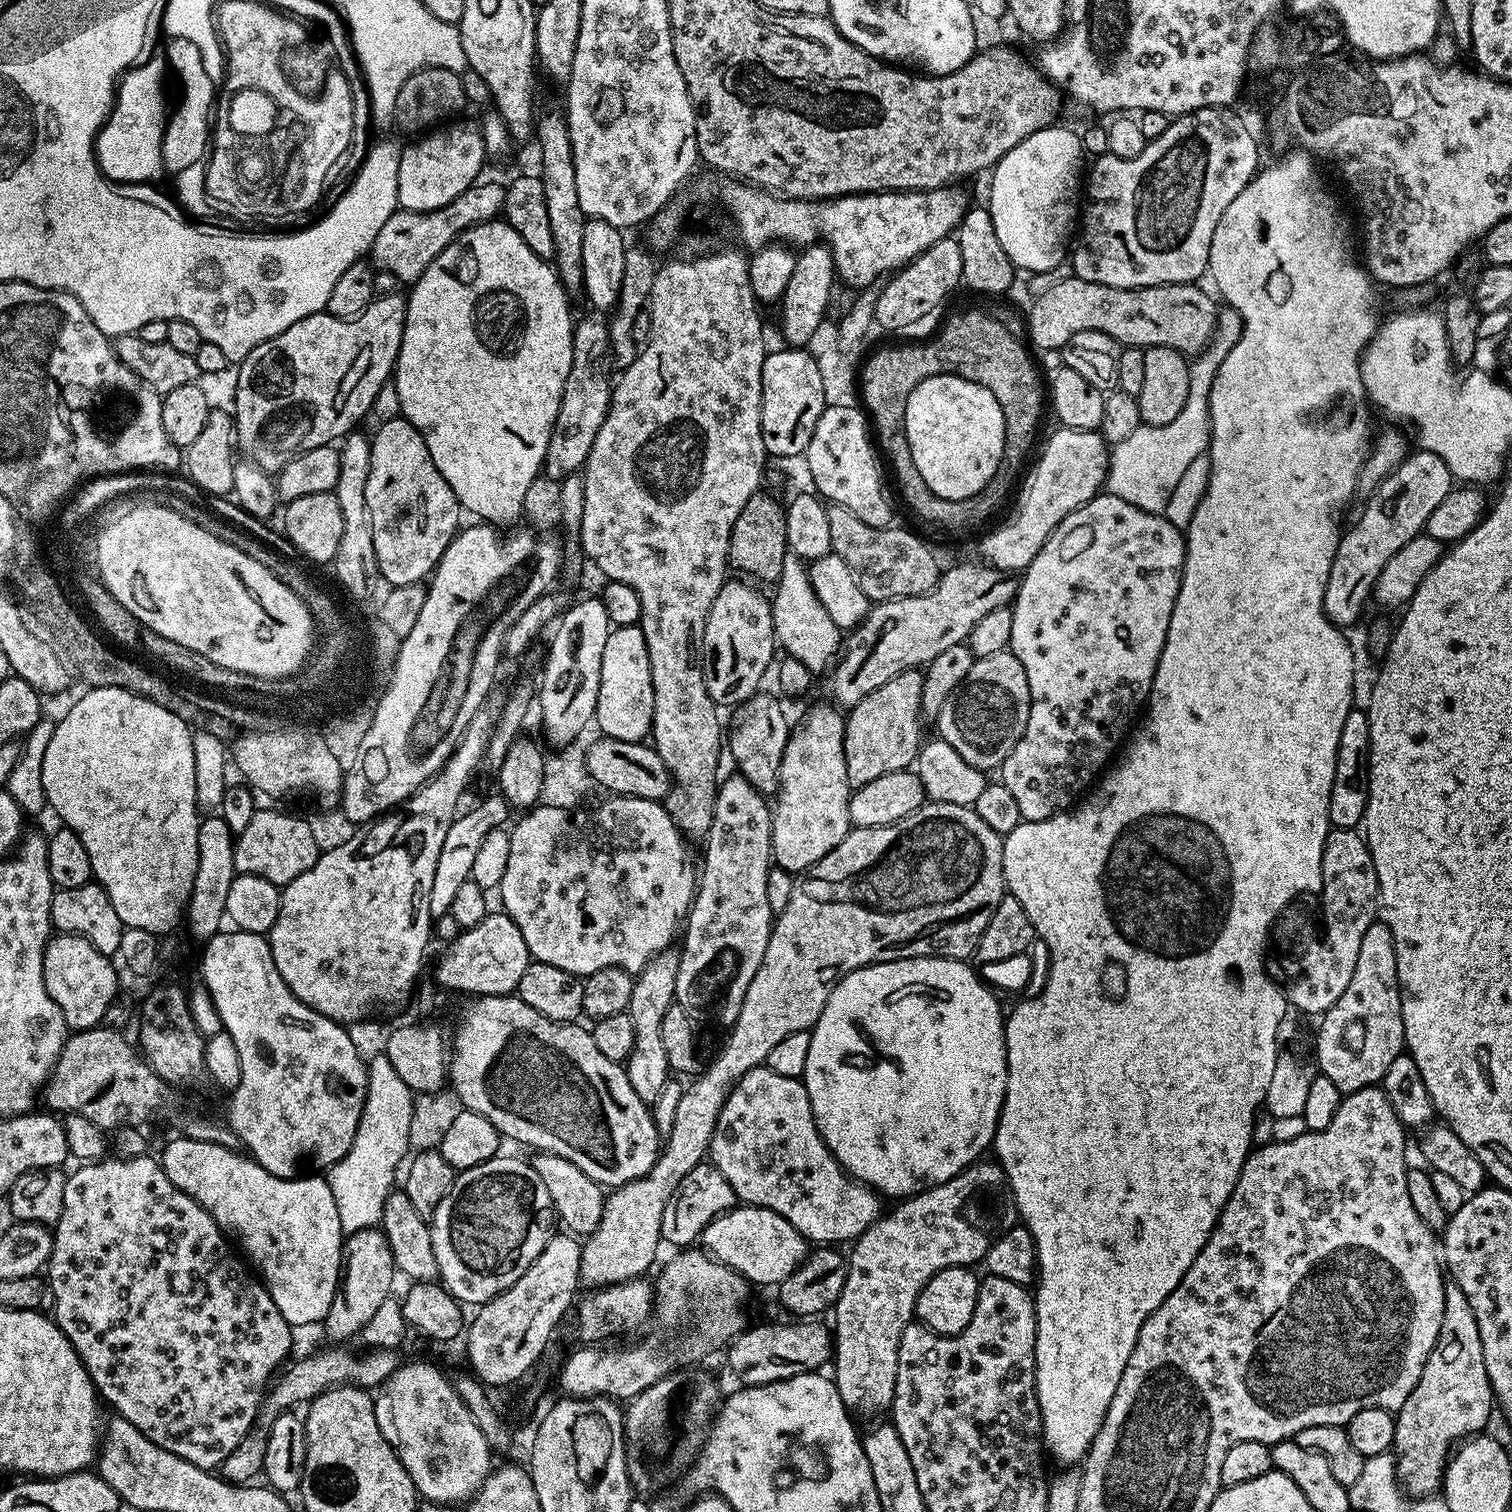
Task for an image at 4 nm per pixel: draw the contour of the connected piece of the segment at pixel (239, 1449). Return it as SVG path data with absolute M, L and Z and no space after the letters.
M348 1346L328 1347L332 1348L326 1349L325 1352L316 1352L313 1356L304 1356L301 1360L294 1361L293 1359L279 1373L275 1383L267 1389L260 1403L258 1419L254 1427L248 1431L246 1438L242 1438L242 1442L238 1442L238 1446L234 1446L234 1450L230 1450L230 1458L226 1458L223 1462L222 1476L228 1483L244 1486L255 1481L252 1479L263 1473L266 1442L270 1434L270 1426L274 1426L274 1418L278 1418L284 1412L293 1411L297 1407L295 1404L307 1405L316 1397L321 1396L327 1388L339 1388L341 1384L353 1384L355 1388L369 1390L379 1389L380 1385L388 1380L390 1374L398 1367L395 1351L377 1347L374 1352L351 1352Z

